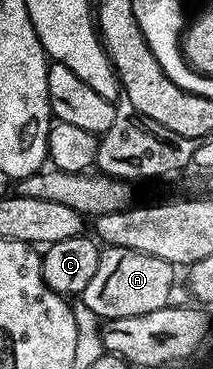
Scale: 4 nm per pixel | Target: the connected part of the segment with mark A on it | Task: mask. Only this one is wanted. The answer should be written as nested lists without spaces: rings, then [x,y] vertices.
[[[104,246],[99,252],[97,269],[85,285],[81,302],[95,315],[100,315],[100,320],[120,319],[121,317],[137,317],[145,313],[153,313],[157,309],[168,306],[172,302],[171,290],[175,287],[176,268],[169,261],[161,257],[149,257],[149,253],[137,253],[133,249]]]

